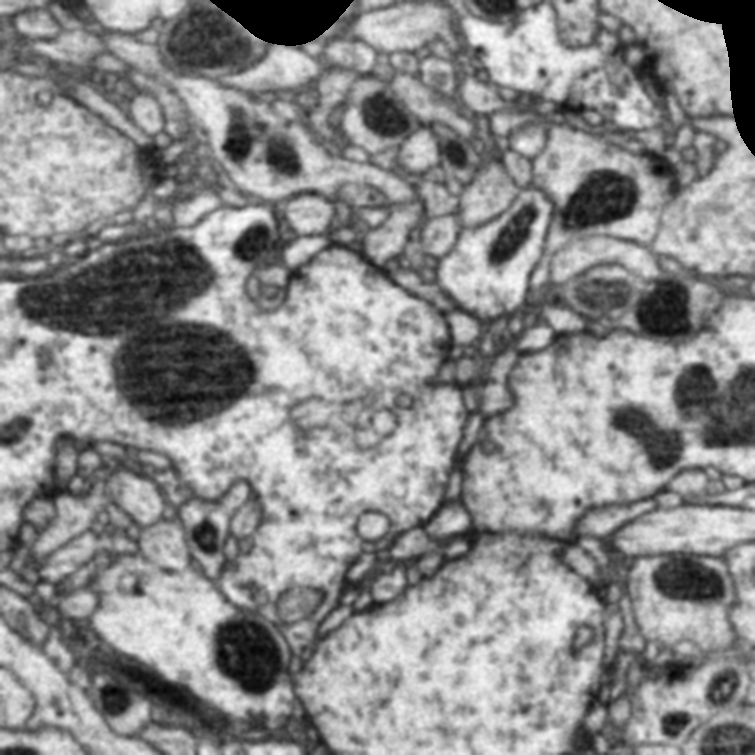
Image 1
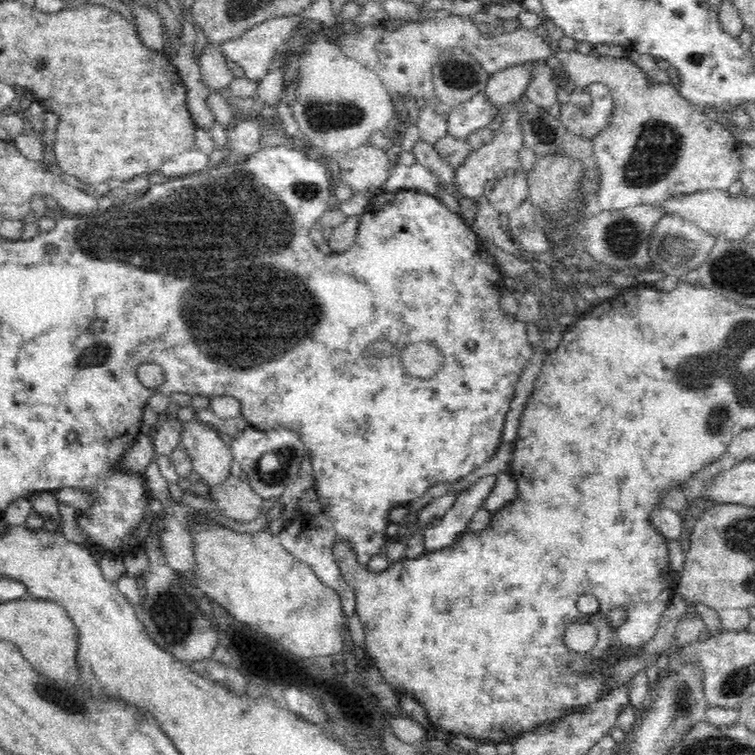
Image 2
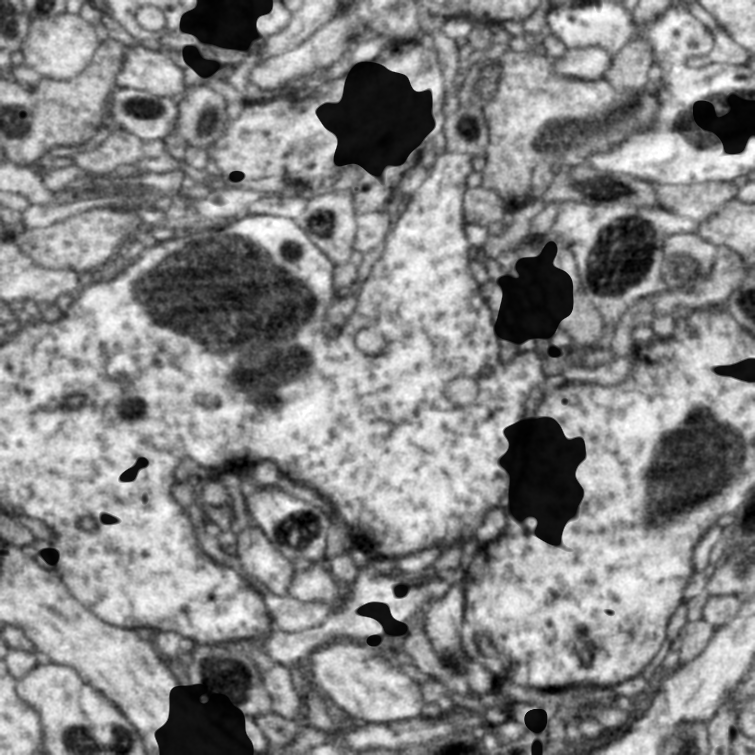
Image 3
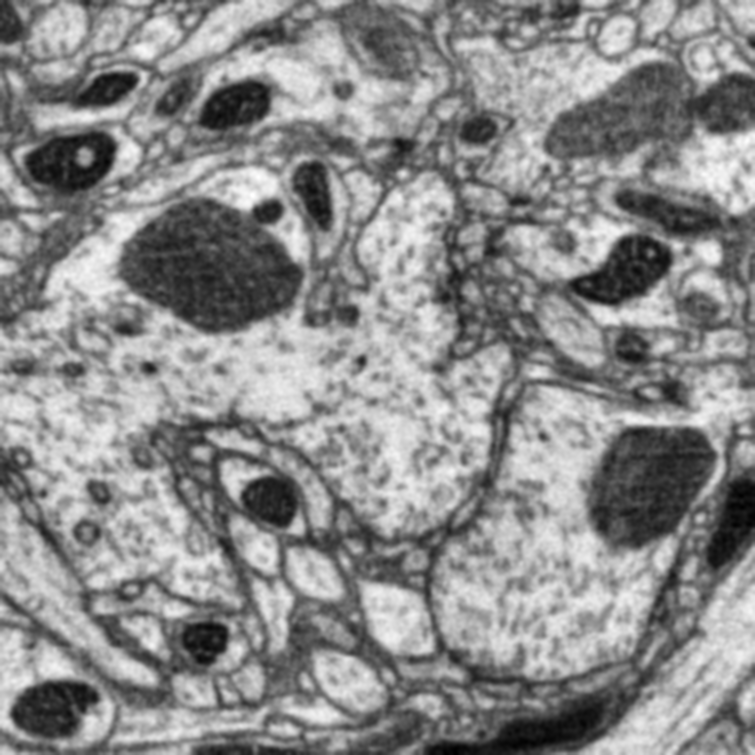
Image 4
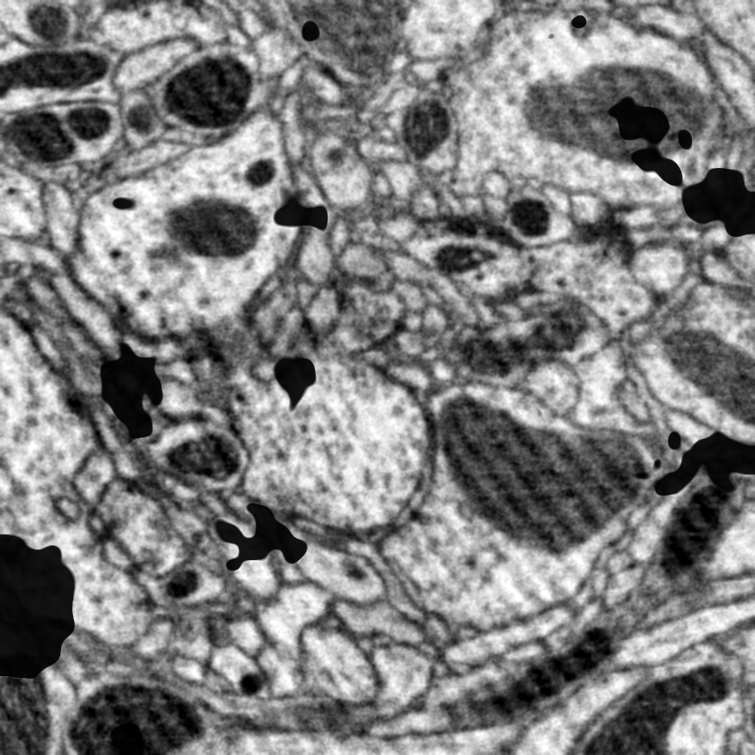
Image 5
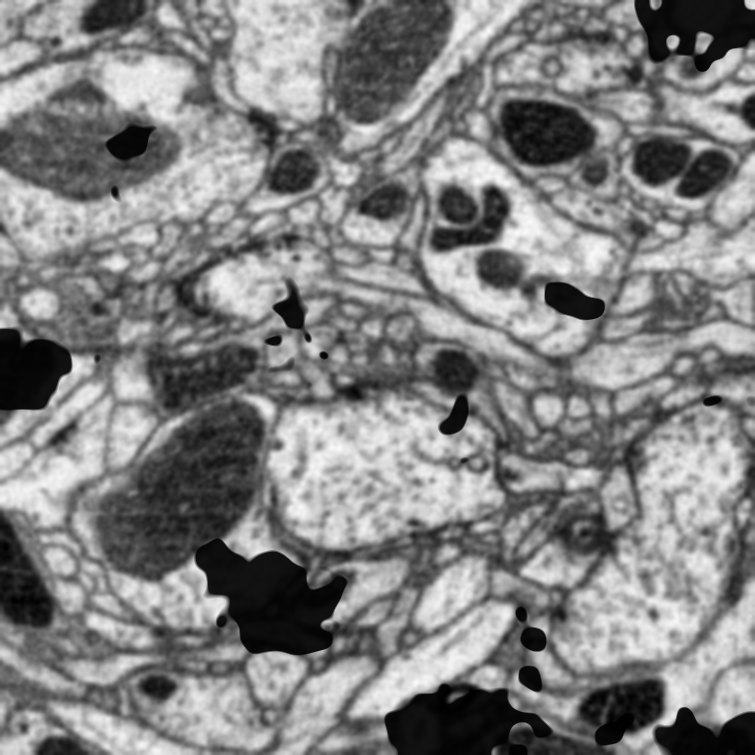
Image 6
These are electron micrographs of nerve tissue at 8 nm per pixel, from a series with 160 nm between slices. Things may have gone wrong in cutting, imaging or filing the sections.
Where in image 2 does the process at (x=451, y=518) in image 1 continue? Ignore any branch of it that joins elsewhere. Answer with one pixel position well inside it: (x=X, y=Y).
(x=453, y=524)

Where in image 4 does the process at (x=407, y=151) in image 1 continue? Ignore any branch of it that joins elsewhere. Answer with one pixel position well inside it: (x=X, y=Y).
(x=618, y=34)

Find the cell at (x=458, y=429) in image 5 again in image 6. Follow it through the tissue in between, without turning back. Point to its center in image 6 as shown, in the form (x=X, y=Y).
(x=184, y=549)

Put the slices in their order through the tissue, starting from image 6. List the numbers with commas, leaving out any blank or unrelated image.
6, 5, 4, 3, 2, 1

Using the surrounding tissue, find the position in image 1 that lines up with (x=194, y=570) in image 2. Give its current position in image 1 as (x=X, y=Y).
(x=140, y=632)

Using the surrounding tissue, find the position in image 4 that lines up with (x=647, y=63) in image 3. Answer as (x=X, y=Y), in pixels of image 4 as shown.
(x=654, y=39)

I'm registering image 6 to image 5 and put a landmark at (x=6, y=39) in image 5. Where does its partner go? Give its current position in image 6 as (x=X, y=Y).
(x=742, y=69)

